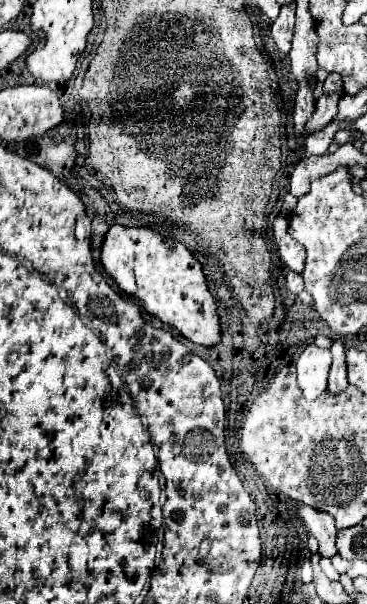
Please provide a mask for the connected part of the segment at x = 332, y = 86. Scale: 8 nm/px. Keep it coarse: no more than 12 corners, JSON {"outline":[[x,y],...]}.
{"outline":[[327,74],[323,90],[343,92],[343,82],[339,74]]}

